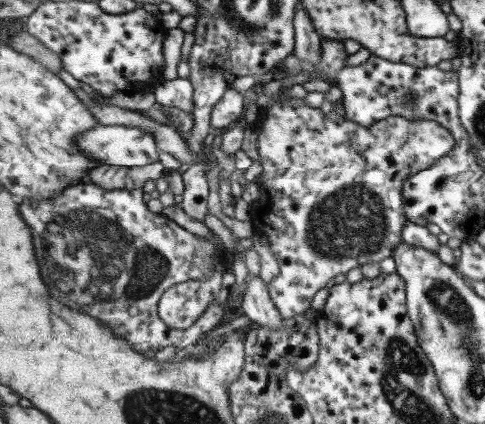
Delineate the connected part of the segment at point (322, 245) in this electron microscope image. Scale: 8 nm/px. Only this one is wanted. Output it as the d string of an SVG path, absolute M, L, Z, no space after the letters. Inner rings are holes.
M272 98L268 107L259 116L256 122L257 149L261 158L262 172L256 183L259 186L260 198L257 203L251 205L251 222L255 227L255 233L267 238L271 252L274 254L278 265L279 274L268 283L269 292L272 294L273 302L285 319L292 319L293 316L303 315L309 308L314 294L323 288L331 278L339 279L351 268L360 267L369 262L379 262L383 258L391 256L395 245L401 241L401 228L407 220L402 210L402 186L405 180L419 170L425 170L435 163L439 158L448 154L454 148L454 141L451 133L443 126L433 120L406 120L401 116L389 116L375 122L370 128L362 128L343 116L338 106L328 114L323 114L319 108L309 108L303 99L282 99Z

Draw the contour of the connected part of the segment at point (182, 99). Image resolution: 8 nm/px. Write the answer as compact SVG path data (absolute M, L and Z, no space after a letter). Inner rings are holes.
M187 78L161 82L154 93L156 102L165 107L176 107L194 113L194 87Z

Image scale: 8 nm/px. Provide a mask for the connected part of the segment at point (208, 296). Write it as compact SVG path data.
M221 261L217 262L217 270L211 279L205 280L205 282L203 280L185 281L173 285L167 292L163 293L159 303L159 314L165 324L169 324L171 328L187 330L205 314L211 305L231 305L229 298L235 284L237 284L237 278L235 278L233 270L227 268Z

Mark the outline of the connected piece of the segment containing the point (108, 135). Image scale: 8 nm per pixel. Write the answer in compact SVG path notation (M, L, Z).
M97 126L78 137L78 148L102 165L119 165L124 167L144 167L159 162L158 141L153 131L133 126Z

